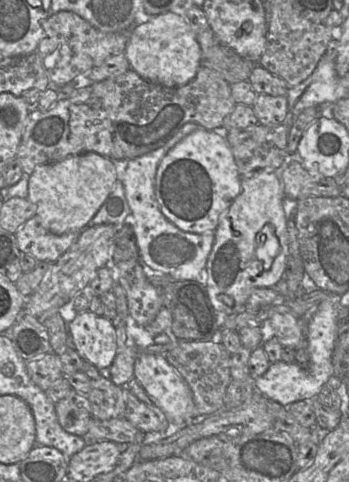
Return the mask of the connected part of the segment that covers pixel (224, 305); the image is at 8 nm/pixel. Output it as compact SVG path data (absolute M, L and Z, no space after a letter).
M275 169L259 170L242 178L240 194L221 216L215 230L214 244L206 263L207 292L214 310L227 315L242 313L247 299L255 289L275 288L282 279L288 257L288 220L283 209L284 198L283 183Z

